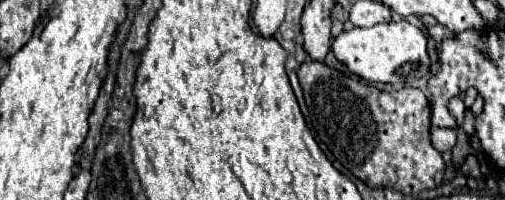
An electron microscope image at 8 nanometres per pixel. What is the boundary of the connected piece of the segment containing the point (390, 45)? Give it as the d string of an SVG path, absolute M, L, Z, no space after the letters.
M406 20L340 32L332 42L332 52L342 64L348 66L352 74L374 84L404 84L408 78L414 82L430 70L426 36Z

